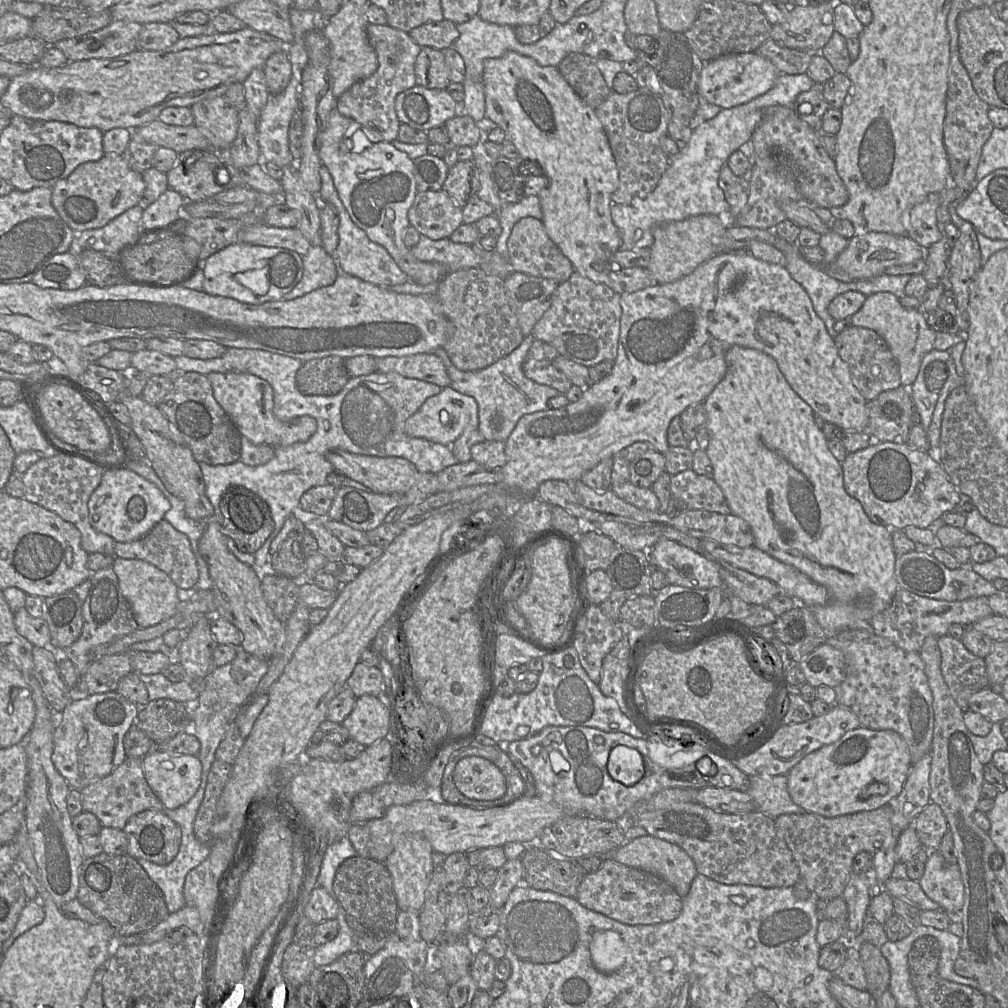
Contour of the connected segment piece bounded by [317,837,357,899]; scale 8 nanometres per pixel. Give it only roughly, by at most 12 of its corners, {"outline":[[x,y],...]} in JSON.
{"outline":[[347,837],[324,853],[317,884],[334,899],[333,882],[343,861],[357,853]]}

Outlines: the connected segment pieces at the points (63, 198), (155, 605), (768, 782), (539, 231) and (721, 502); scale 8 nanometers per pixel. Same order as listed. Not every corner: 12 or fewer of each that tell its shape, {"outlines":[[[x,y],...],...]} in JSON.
{"outlines":[[[122,155],[80,164],[52,187],[75,232],[105,226],[143,198]],[[152,564],[112,569],[138,628],[176,614],[178,587]],[[787,775],[749,777],[746,793],[771,818],[806,812]],[[525,217],[507,242],[517,272],[559,284],[575,272],[544,224]],[[691,469],[671,476],[686,509],[731,513],[713,477]]]}

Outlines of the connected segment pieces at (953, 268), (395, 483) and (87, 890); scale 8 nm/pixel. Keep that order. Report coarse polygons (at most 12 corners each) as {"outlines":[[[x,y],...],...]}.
{"outlines":[[[950,203],[959,237],[948,259],[947,288],[968,321],[970,285],[983,260],[972,224]],[[342,449],[325,457],[334,470],[374,493],[440,492],[437,474],[401,457]],[[85,858],[77,900],[118,935],[170,914],[138,861]]]}

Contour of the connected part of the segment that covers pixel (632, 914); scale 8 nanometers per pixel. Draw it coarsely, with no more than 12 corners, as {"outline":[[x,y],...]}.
{"outline":[[614,859],[576,899],[628,925],[672,921],[683,898],[664,879]]}

